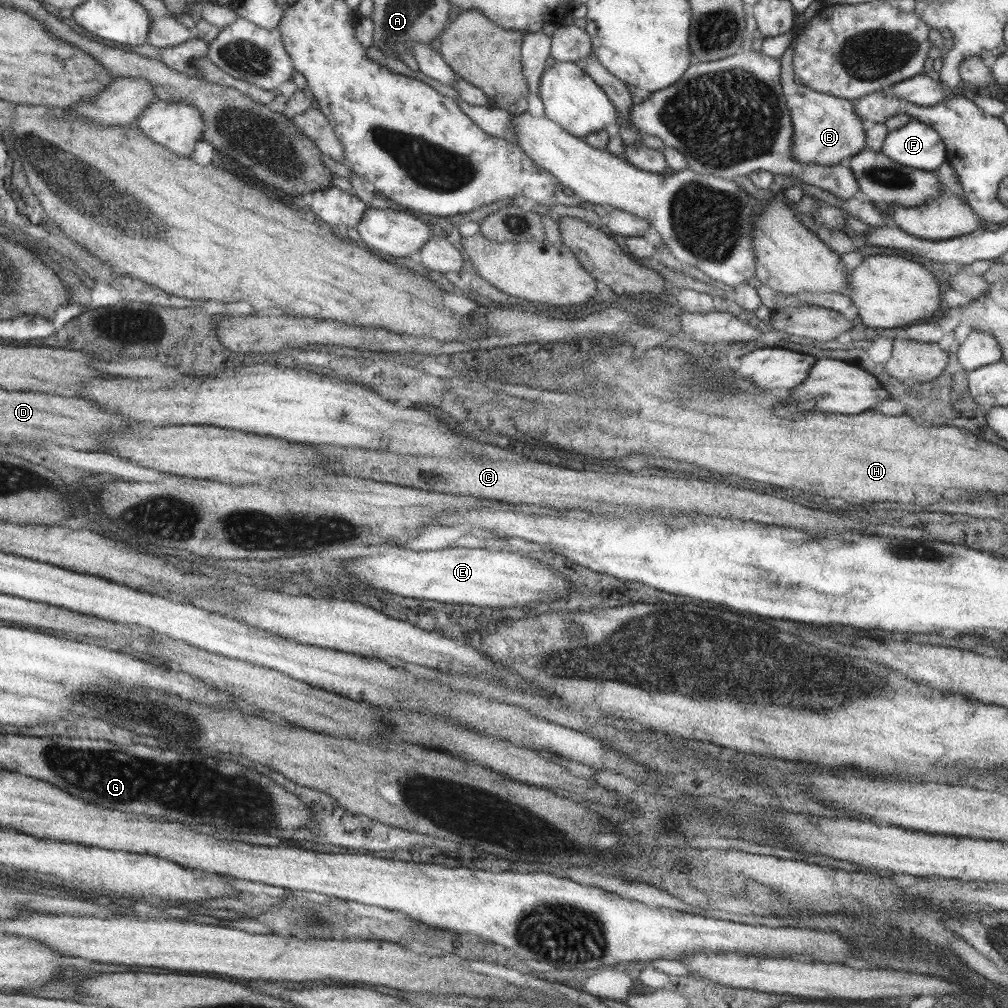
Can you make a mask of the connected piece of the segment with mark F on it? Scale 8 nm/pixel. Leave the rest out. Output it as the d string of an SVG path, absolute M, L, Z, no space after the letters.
M909 121L901 128L888 131L887 136L883 139L883 146L880 151L893 162L932 172L936 172L939 165L946 161L947 156L941 137L930 126L919 121Z

